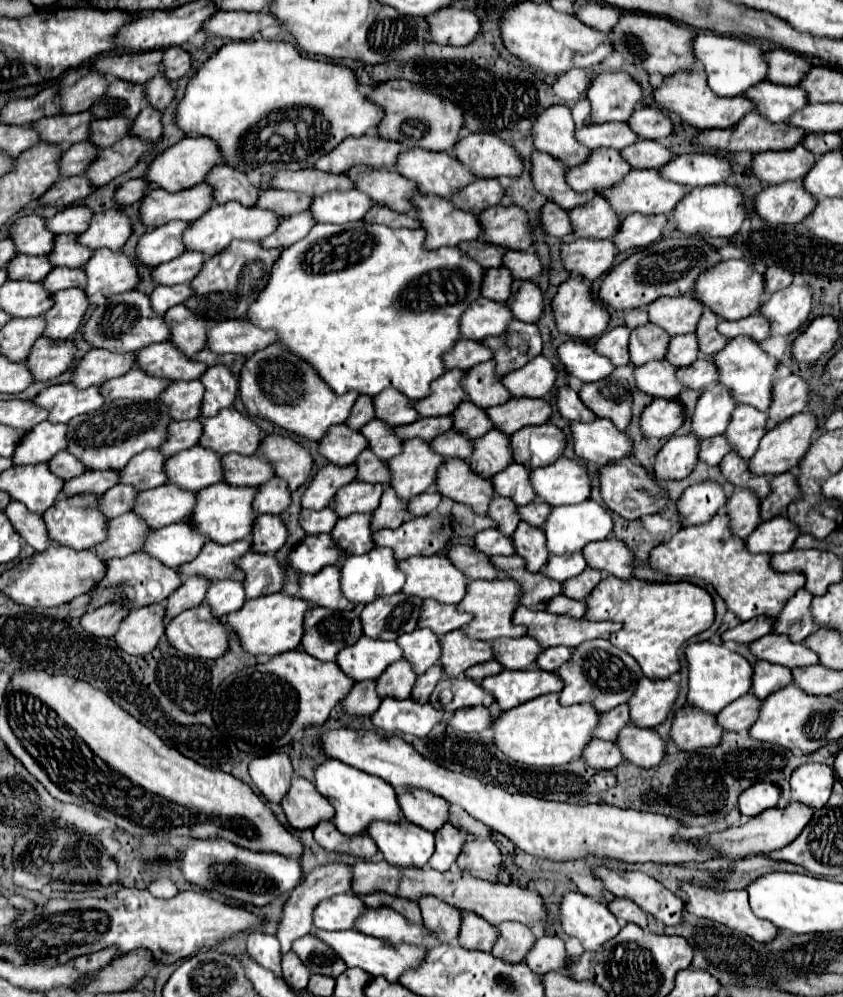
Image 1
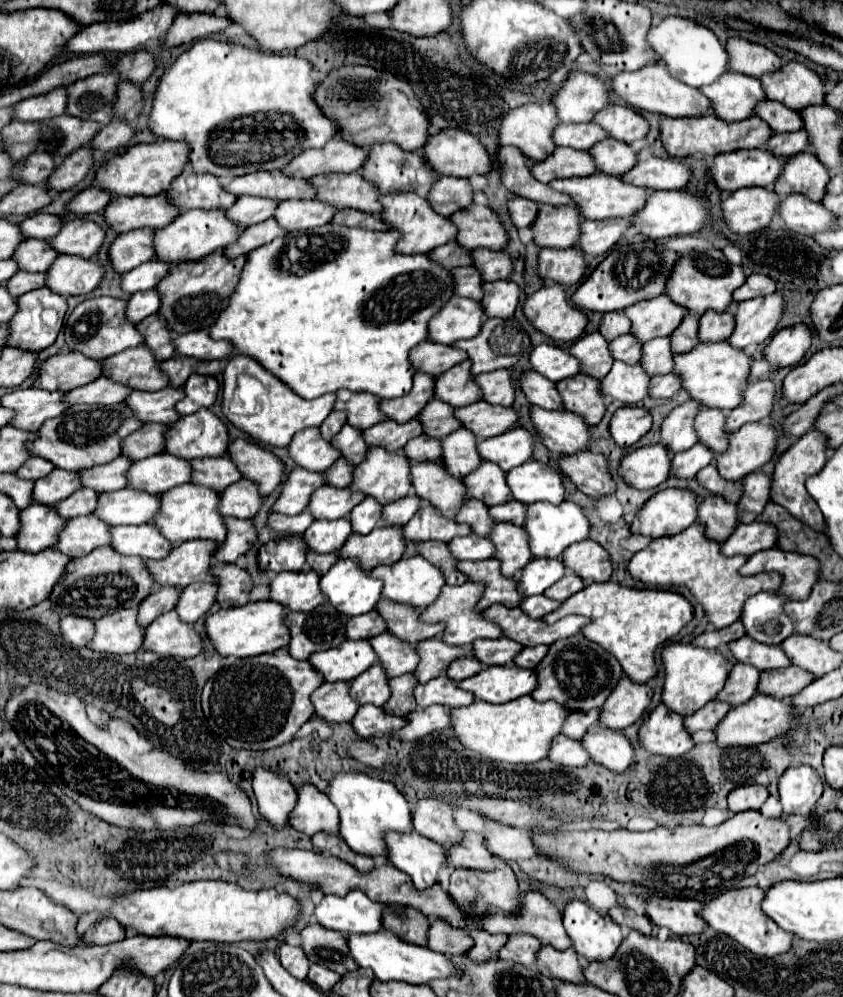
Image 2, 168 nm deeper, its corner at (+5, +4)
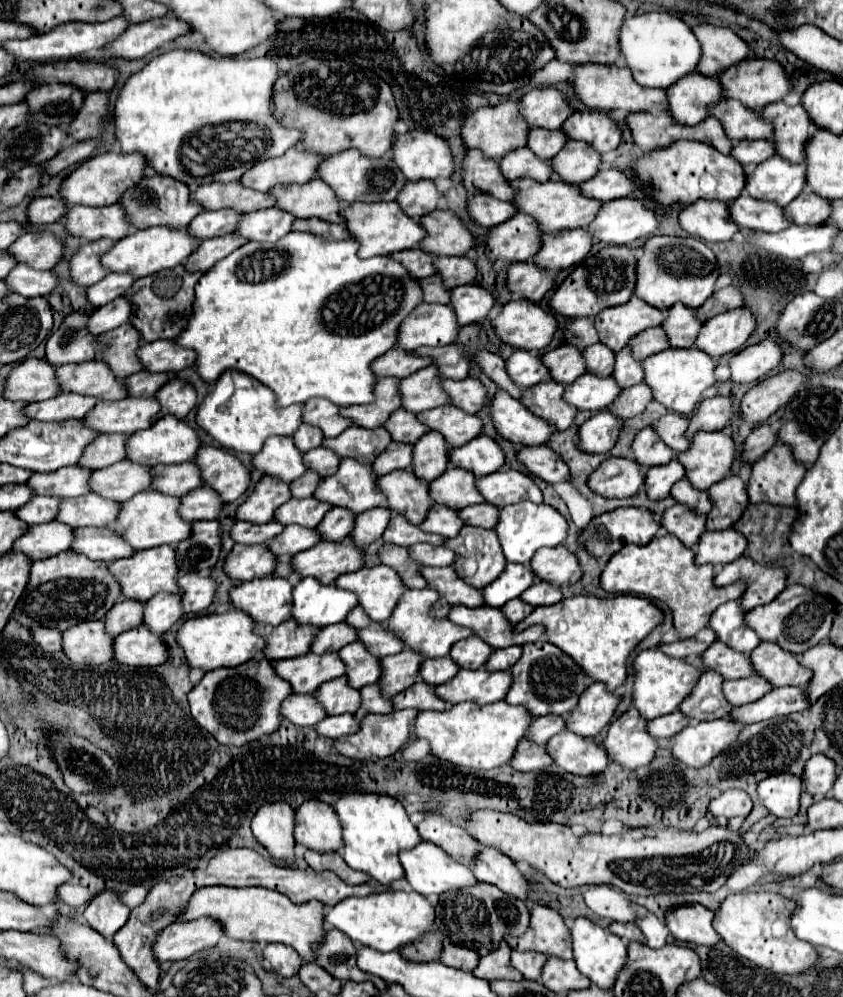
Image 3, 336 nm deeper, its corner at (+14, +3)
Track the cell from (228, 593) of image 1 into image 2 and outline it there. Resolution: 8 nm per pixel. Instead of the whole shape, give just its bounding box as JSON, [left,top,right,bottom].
[175,582,219,624]

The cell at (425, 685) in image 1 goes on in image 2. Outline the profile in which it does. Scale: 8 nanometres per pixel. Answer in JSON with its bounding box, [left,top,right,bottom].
[383,674,417,716]

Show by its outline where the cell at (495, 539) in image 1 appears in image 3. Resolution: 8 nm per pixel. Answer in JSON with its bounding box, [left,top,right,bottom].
[410,543,454,567]

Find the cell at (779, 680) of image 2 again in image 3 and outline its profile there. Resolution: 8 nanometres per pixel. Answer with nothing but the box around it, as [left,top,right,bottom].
[722,675,772,707]

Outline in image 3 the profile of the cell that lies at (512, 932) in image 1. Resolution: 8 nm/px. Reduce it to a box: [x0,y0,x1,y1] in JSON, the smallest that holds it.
[512,951,546,981]

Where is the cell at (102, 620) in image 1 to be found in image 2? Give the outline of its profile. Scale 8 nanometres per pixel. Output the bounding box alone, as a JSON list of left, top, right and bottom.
[61,616,95,646]

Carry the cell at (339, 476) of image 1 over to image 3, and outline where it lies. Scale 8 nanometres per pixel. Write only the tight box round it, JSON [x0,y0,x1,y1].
[236,477,290,523]

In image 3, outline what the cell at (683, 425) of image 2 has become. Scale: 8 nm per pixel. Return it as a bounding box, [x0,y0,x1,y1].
[632,427,674,467]

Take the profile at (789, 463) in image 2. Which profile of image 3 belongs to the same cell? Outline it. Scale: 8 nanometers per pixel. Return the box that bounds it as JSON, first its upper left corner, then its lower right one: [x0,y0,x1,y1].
[746,443,806,507]

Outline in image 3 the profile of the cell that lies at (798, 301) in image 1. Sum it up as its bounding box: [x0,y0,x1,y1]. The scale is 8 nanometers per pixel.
[694,307,756,357]

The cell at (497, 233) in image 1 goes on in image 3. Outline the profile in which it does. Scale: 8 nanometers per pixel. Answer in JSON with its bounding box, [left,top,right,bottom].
[418,211,474,255]

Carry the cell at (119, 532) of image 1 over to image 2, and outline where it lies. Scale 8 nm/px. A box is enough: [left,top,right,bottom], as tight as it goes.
[55,514,111,558]

